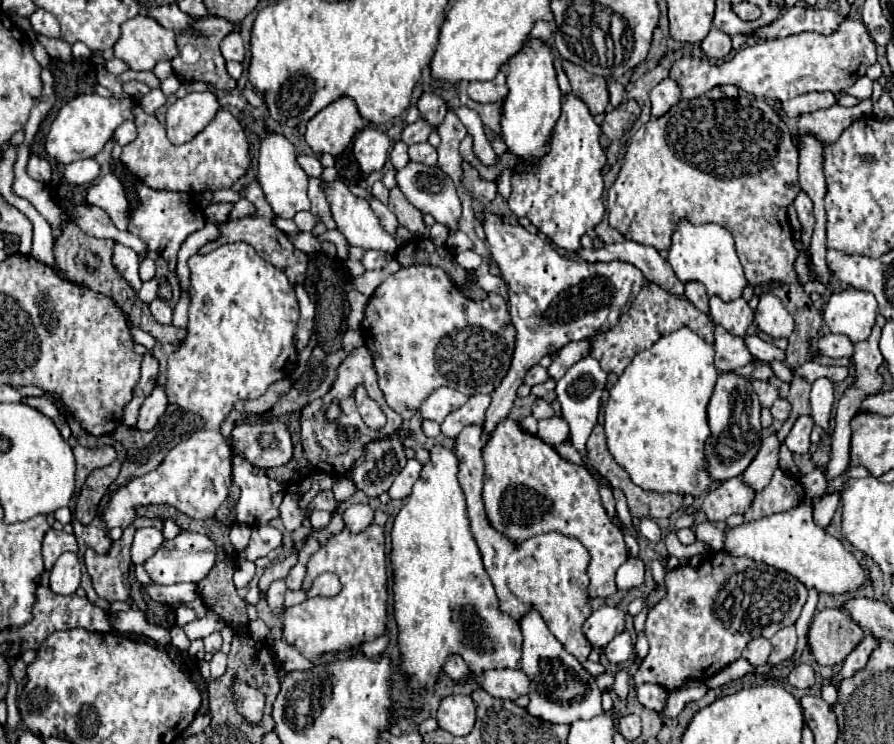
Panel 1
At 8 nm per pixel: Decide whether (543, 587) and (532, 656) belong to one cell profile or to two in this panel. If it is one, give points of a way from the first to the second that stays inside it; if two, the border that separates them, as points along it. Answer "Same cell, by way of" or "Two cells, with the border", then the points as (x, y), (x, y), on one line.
Two cells, with the border (519, 621), (519, 618), (524, 616), (530, 609), (537, 609), (545, 619), (551, 634), (559, 640), (561, 646), (569, 654), (575, 656), (581, 663)

